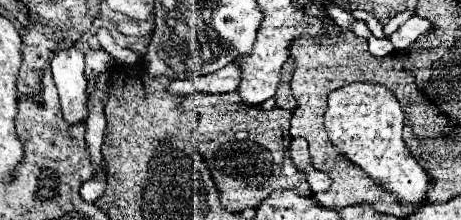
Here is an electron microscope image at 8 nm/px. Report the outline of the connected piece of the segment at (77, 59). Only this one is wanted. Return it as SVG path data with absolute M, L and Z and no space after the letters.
M77 46L57 52L51 62L55 86L59 88L61 110L69 124L87 120L87 82L85 82L85 54Z

